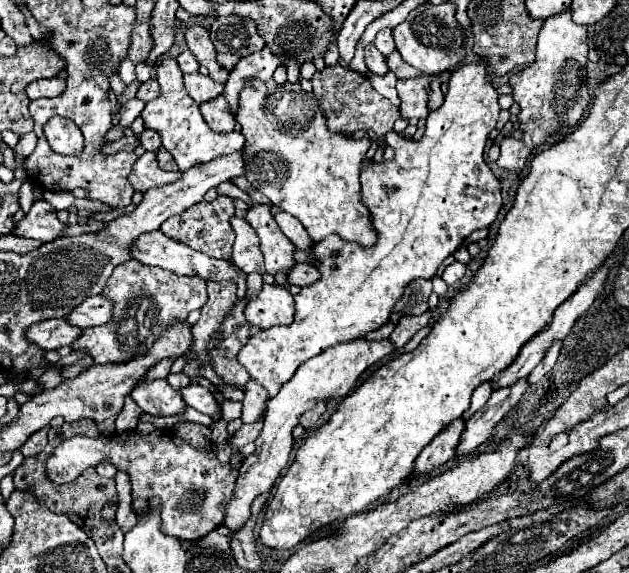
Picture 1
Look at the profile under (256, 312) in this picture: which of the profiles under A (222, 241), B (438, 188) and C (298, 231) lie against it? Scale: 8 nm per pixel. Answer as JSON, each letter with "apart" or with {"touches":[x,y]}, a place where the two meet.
{"A":"apart","B":{"touches":[287,324]},"C":"apart"}

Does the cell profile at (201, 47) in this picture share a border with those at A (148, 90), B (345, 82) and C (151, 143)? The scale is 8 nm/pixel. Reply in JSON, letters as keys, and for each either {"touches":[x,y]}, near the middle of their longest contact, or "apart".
{"A":"apart","B":"apart","C":"apart"}

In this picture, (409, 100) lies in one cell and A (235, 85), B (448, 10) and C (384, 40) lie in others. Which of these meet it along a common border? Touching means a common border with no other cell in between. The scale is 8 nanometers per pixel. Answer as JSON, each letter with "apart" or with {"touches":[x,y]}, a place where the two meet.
{"A":"apart","B":{"touches":[428,75]},"C":"apart"}

